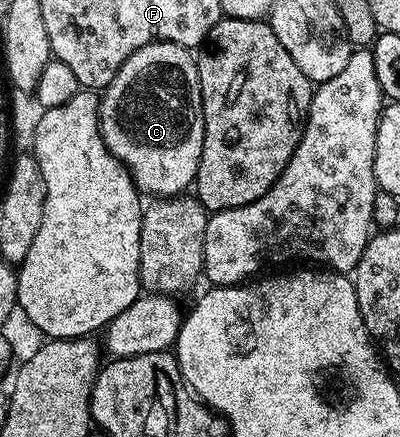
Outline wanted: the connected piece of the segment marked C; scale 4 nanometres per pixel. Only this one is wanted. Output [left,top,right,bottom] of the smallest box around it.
[100,42,204,198]

